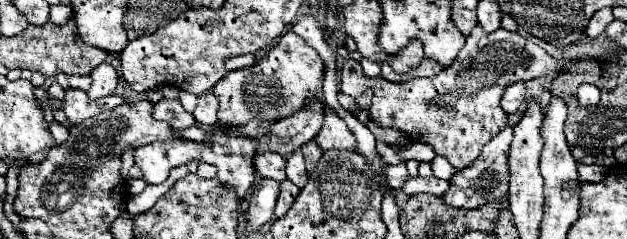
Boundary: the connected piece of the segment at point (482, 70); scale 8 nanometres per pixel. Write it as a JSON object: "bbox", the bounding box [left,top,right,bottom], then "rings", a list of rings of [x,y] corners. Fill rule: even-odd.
{"bbox":[340,24,568,170],"rings":[[[478,24],[470,38],[466,38],[456,60],[438,76],[414,78],[406,84],[394,84],[382,76],[366,80],[360,62],[346,58],[340,70],[340,88],[344,94],[354,98],[372,90],[374,102],[370,114],[376,124],[402,130],[410,142],[434,146],[436,154],[444,156],[456,170],[462,170],[470,166],[482,152],[484,144],[506,126],[508,116],[498,104],[502,86],[510,84],[510,80],[528,82],[546,74],[554,76],[554,72],[562,72],[566,64],[568,62],[556,62],[538,44],[518,32],[498,28],[496,32],[486,34]]]}

